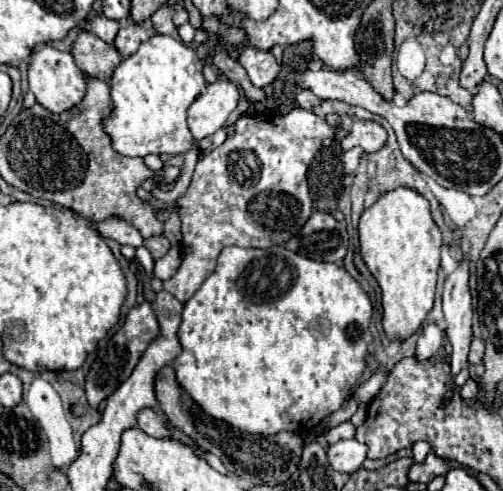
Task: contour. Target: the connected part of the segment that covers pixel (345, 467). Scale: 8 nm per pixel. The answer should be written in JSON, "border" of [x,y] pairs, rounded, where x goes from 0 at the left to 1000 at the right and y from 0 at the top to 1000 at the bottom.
{"border":[[[706,892],[674,896],[658,904],[650,916],[650,937],[658,953],[670,961],[690,961],[690,965],[702,965],[706,957],[714,957],[726,929],[730,929],[730,908],[710,900]]]}

